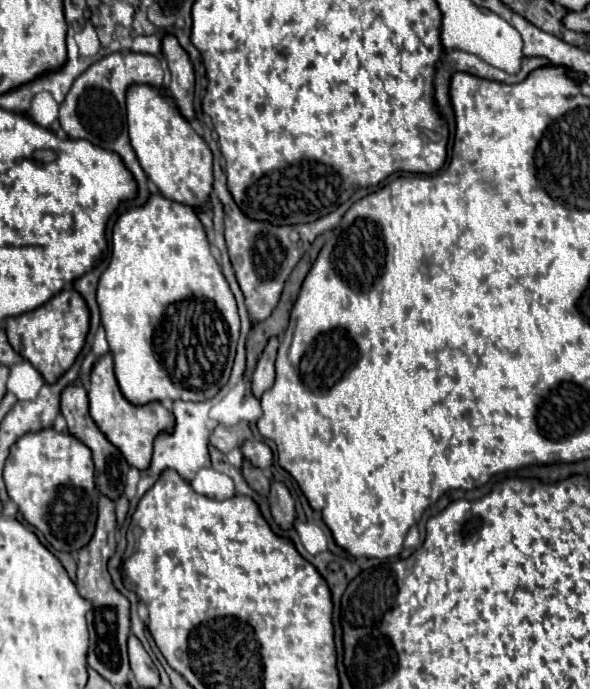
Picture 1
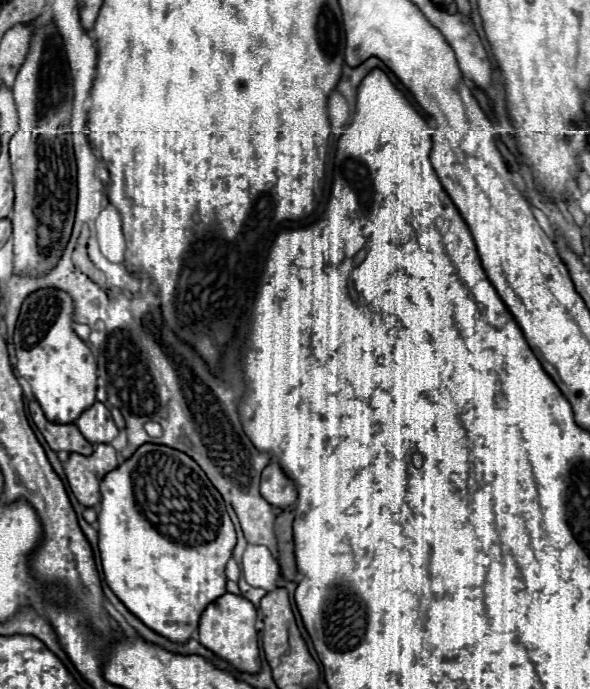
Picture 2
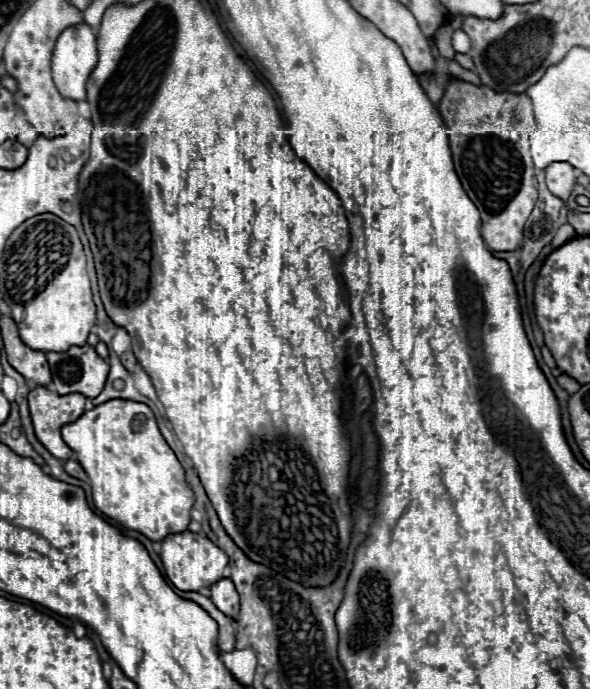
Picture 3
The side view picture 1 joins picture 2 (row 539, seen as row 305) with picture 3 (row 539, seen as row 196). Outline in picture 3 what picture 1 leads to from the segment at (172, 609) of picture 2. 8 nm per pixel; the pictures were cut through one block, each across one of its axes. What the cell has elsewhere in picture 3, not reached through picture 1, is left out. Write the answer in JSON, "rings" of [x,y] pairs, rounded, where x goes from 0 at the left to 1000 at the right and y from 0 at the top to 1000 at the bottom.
{"rings":[[[186,581],[149,598],[142,598],[125,615],[105,621],[105,636],[129,659],[129,668],[146,682],[156,705],[156,723],[169,743],[200,755],[207,766],[231,769],[258,787],[278,787],[288,775],[308,775],[322,761],[322,740],[329,737],[329,711],[315,700],[315,685],[275,636],[264,607],[247,586],[224,581]]]}

